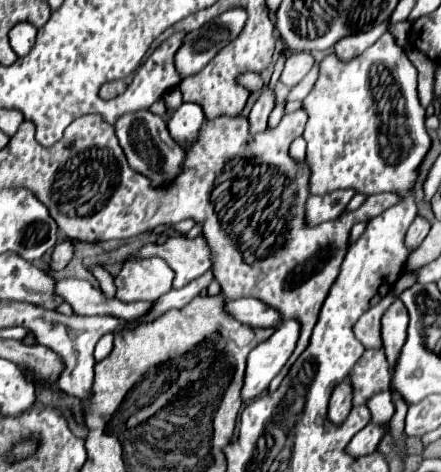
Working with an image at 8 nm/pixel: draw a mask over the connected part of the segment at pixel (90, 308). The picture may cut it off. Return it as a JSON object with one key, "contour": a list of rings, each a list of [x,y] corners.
{"contour":[[[63,279],[57,291],[77,315],[115,315],[121,321],[131,321],[131,317],[139,317],[147,311],[147,303],[143,301],[125,305],[117,299],[105,299],[101,289],[95,289],[83,279]]]}

